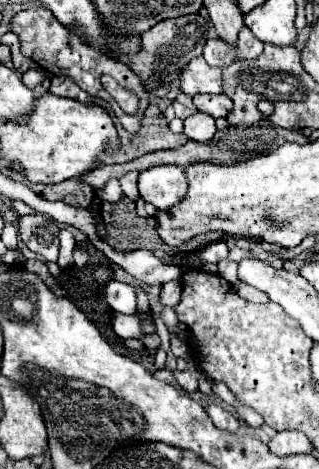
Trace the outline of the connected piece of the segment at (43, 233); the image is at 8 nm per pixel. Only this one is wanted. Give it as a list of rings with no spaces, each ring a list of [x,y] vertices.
[[[30,214],[20,218],[20,236],[26,242],[26,246],[44,256],[48,262],[56,262],[58,258],[58,246],[60,246],[60,226],[44,216],[44,214]]]

